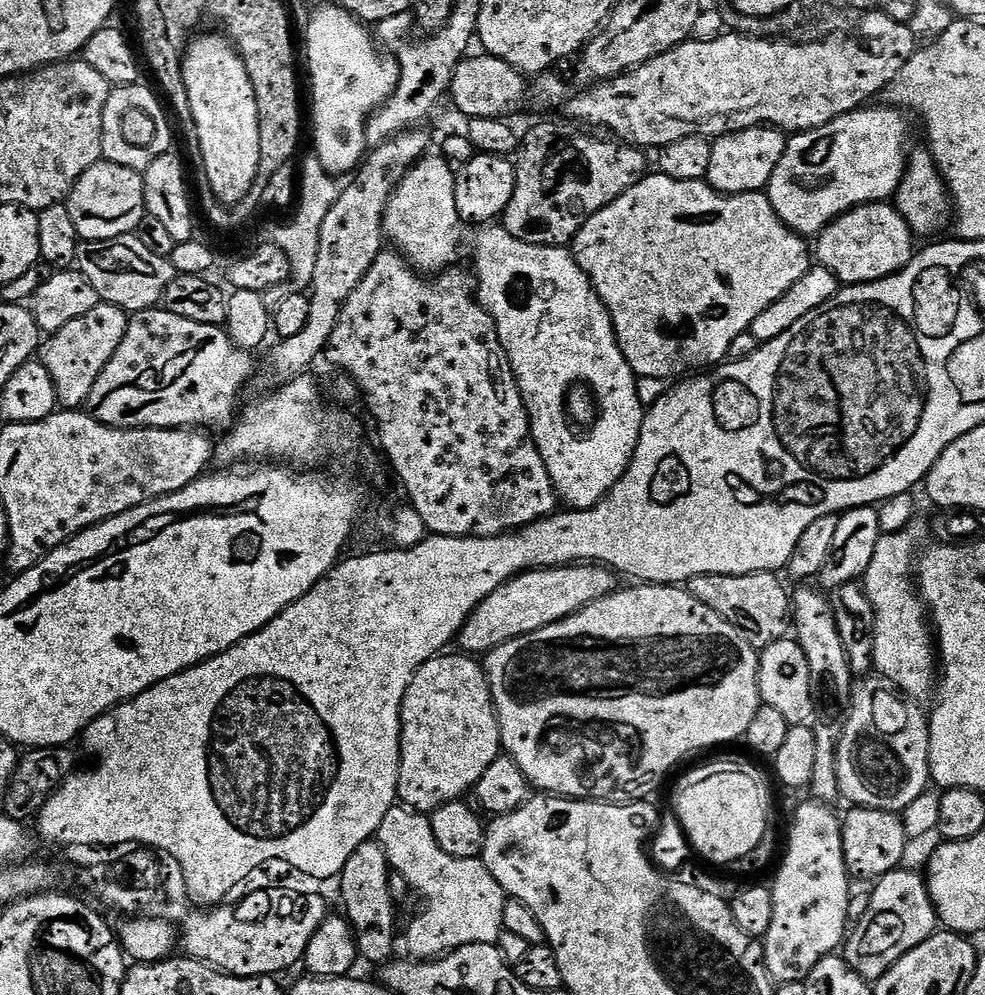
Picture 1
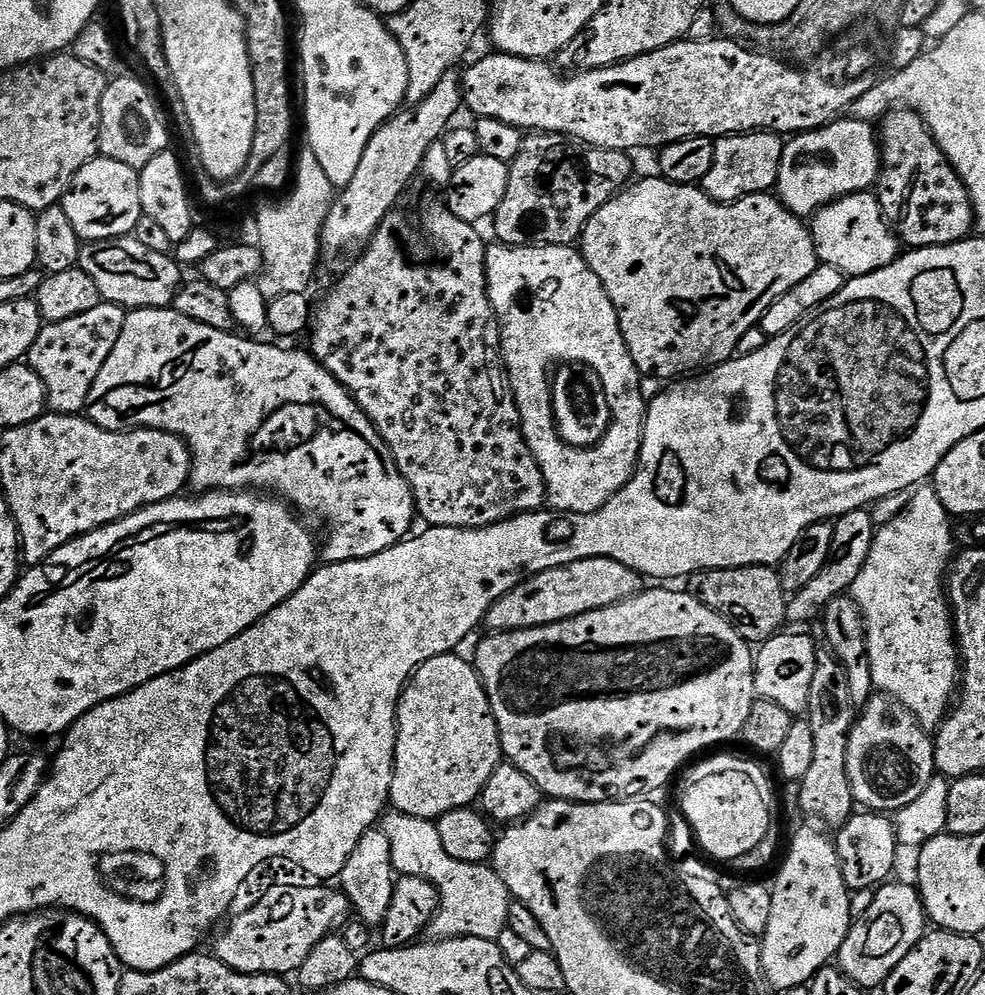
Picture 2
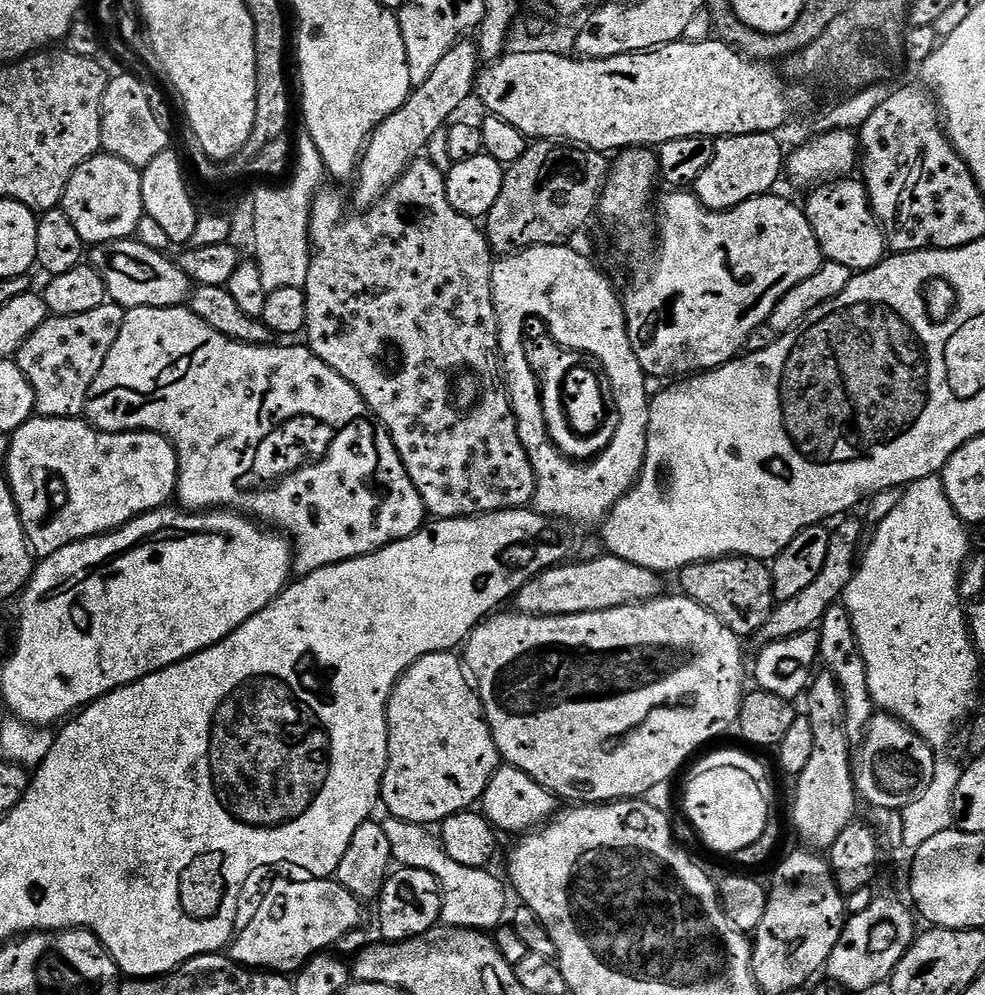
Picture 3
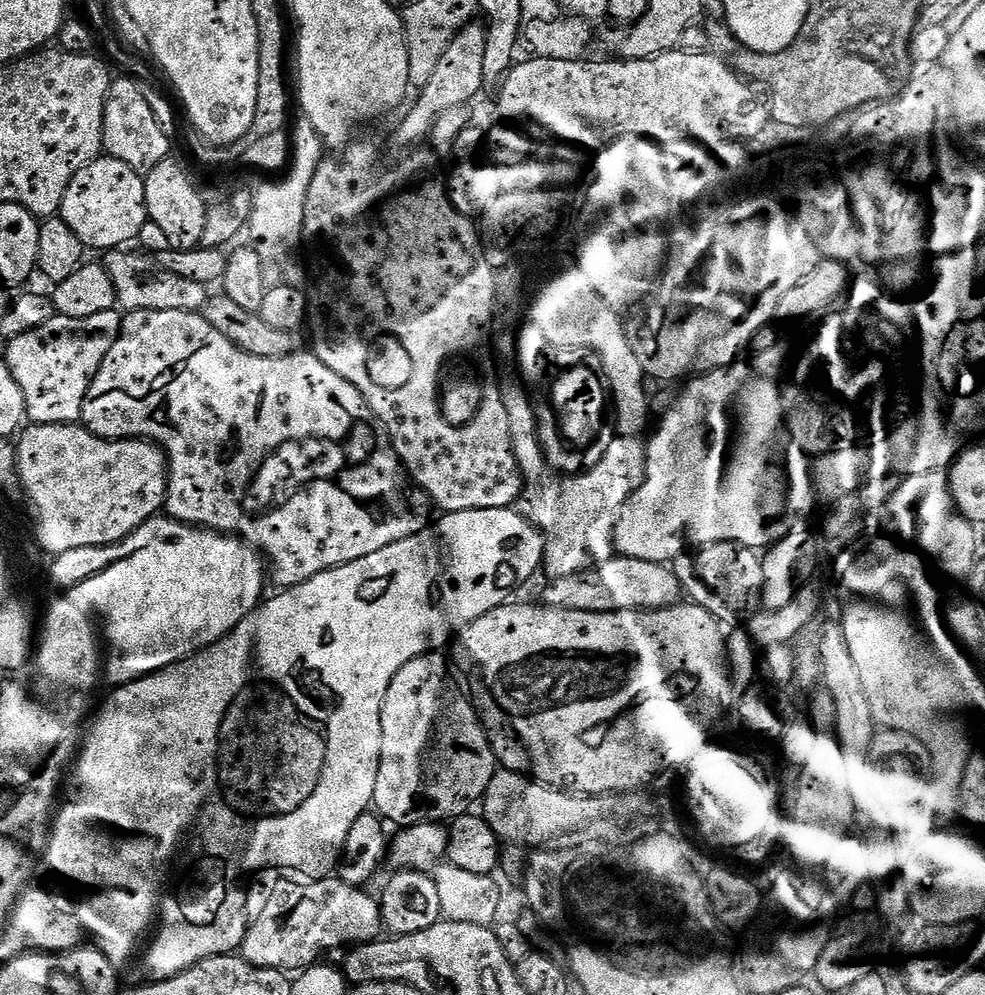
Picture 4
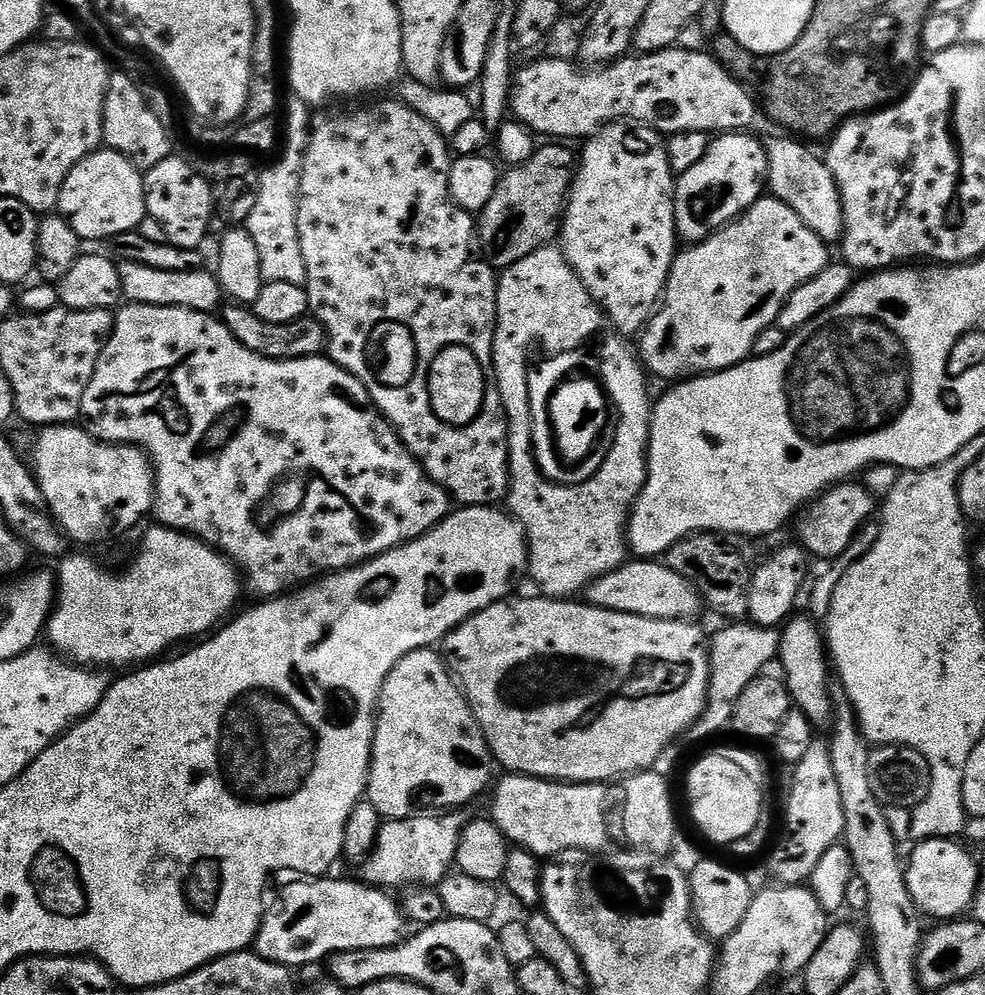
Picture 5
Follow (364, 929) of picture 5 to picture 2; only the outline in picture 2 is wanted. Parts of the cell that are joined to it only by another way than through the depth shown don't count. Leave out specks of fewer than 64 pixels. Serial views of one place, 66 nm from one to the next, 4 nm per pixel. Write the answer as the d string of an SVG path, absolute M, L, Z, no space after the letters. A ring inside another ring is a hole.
M280 884L272 888L253 908L245 910L241 916L231 917L232 925L216 940L214 955L226 966L236 972L249 972L255 976L271 974L281 978L287 977L287 972L299 973L302 962L310 958L310 950L322 942L322 938L333 935L348 920L350 905L348 896L339 887L316 886L320 888L299 888L296 884Z

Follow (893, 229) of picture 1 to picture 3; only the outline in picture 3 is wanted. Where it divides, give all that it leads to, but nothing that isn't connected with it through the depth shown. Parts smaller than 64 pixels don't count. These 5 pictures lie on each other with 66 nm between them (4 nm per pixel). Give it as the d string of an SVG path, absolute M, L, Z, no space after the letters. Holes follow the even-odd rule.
M845 178L831 184L821 184L819 188L809 191L807 196L808 201L803 201L802 207L824 260L833 260L858 273L885 259L884 230L872 213L868 191L859 179Z

